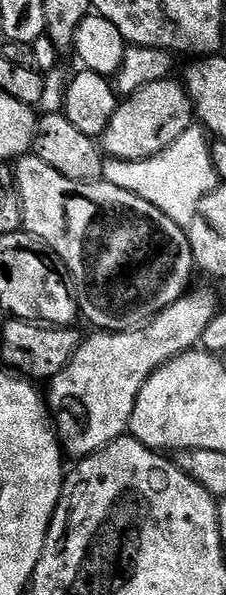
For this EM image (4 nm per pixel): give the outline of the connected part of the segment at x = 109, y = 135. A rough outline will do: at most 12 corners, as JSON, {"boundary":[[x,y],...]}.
{"boundary":[[169,77],[123,97],[100,139],[119,162],[156,156],[195,125]]}

